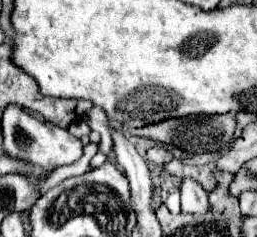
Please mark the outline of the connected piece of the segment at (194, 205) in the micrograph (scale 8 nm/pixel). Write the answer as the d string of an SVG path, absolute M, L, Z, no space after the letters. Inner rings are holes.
M183 179L181 187L181 211L183 213L205 213L207 211L207 191L195 179Z

